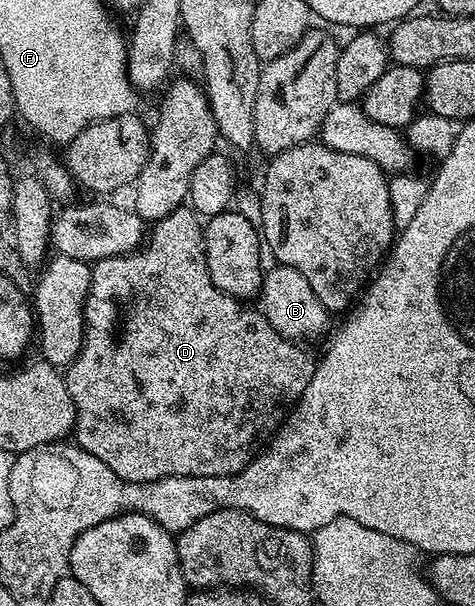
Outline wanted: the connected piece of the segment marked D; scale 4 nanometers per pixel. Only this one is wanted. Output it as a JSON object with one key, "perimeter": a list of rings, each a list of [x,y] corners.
{"perimeter":[[[182,207],[171,211],[164,219],[156,222],[140,248],[121,256],[103,258],[92,266],[91,287],[85,300],[85,338],[77,358],[64,370],[67,391],[75,403],[77,423],[75,441],[83,451],[103,459],[115,475],[128,481],[154,481],[164,477],[233,477],[251,463],[254,456],[262,452],[263,446],[281,427],[281,422],[289,416],[297,400],[307,391],[311,375],[317,361],[308,353],[304,344],[288,341],[271,323],[267,323],[260,308],[251,306],[242,298],[227,295],[215,283],[207,271],[205,235],[203,221],[192,208]]]}

